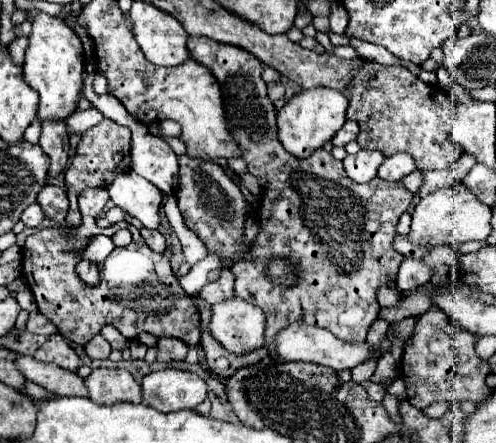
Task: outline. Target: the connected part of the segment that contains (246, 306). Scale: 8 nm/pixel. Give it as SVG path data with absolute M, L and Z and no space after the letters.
M238 296L212 304L210 332L228 352L246 354L262 348L264 322L264 312Z

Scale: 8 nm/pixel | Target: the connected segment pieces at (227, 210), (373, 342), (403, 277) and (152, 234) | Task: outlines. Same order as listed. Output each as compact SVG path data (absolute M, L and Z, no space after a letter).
M182 154L180 158L180 186L176 190L178 208L184 216L184 222L190 230L194 230L210 252L218 252L222 258L222 266L230 266L228 260L242 260L248 254L242 250L242 234L246 220L246 200L240 192L238 184L226 176L224 168L216 162L192 158Z
M376 320L372 326L370 326L370 330L368 330L368 338L366 338L366 342L370 344L370 346L380 346L380 342L384 340L384 336L388 334L388 324L384 322L384 320Z
M406 258L406 260L400 264L396 286L398 286L402 292L406 292L406 290L412 290L412 288L416 288L416 286L426 284L426 282L432 278L432 274L434 274L434 270L432 270L424 260Z
M142 228L140 234L142 234L144 242L146 242L154 252L164 252L166 240L164 240L164 236L162 236L158 230L146 230L146 228Z

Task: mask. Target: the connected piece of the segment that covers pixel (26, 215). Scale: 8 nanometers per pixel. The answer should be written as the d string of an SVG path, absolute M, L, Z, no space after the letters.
M34 202L34 204L30 204L30 208L26 208L26 212L22 212L20 218L22 218L22 222L24 222L26 226L38 228L38 224L44 220L44 212L42 212L40 204Z

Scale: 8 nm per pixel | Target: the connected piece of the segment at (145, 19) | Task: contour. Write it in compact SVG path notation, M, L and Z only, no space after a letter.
M132 2L128 16L130 16L130 22L132 22L134 38L152 64L156 64L156 66L178 66L178 64L182 64L184 60L190 58L188 50L186 50L188 34L174 16L156 8L150 2Z

